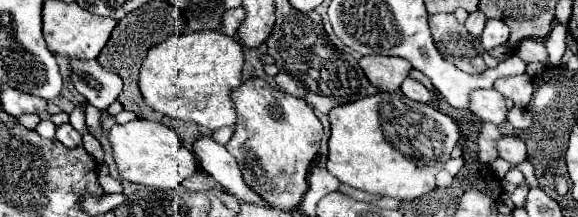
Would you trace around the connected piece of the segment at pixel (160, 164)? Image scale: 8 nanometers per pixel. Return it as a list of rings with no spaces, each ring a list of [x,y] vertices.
[[[138,118],[128,124],[116,124],[108,132],[108,140],[112,144],[120,176],[128,182],[136,182],[136,184],[144,184],[160,190],[172,190],[198,170],[196,156],[186,148],[186,144],[172,128],[160,122]]]

